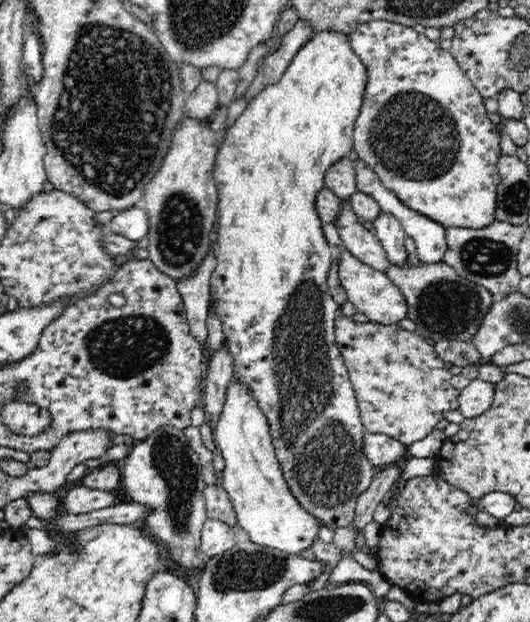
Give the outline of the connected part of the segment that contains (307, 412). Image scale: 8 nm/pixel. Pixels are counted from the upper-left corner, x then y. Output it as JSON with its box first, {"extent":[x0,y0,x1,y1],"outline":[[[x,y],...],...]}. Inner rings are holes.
{"extent":[209,31,378,530],"outline":[[[334,31],[317,32],[299,51],[294,55],[292,62],[284,71],[279,81],[263,88],[250,102],[247,108],[240,114],[236,122],[226,128],[223,141],[217,151],[212,179],[215,181],[218,190],[218,239],[212,243],[211,253],[216,257],[216,268],[210,280],[209,311],[212,311],[220,323],[225,338],[226,347],[232,355],[232,376],[236,378],[237,384],[244,384],[248,393],[256,400],[256,405],[266,417],[268,431],[272,437],[274,453],[282,469],[282,477],[288,483],[290,493],[300,503],[300,507],[316,517],[318,522],[332,530],[344,528],[355,519],[358,497],[364,494],[372,480],[374,472],[378,471],[376,466],[369,462],[363,451],[364,437],[367,433],[362,424],[361,412],[357,403],[355,390],[352,387],[349,372],[345,365],[340,347],[335,337],[336,310],[340,307],[331,298],[327,285],[328,273],[335,259],[336,250],[330,247],[328,239],[324,234],[323,224],[316,208],[316,197],[322,187],[325,187],[326,172],[338,162],[340,158],[347,155],[353,144],[353,129],[360,115],[362,107],[362,92],[366,88],[366,67],[360,61],[360,57],[352,51],[348,43],[348,35],[334,33]]]}

